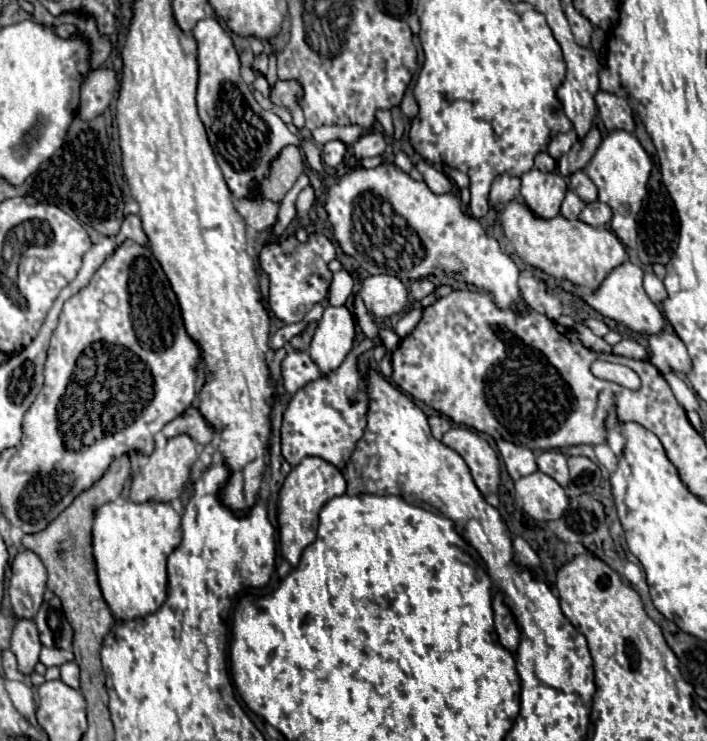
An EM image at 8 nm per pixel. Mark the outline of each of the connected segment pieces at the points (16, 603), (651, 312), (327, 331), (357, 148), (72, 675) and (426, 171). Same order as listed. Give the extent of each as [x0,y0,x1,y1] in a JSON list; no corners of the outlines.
[[8,550,46,618],[580,262,666,336],[310,306,354,374],[352,130,386,158],[60,662,80,690],[416,160,450,194]]

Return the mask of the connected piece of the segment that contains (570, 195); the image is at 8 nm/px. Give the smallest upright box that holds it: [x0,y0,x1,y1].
[560,190,586,220]

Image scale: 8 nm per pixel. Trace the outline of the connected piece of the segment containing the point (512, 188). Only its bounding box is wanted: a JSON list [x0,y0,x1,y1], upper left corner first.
[490,174,520,206]

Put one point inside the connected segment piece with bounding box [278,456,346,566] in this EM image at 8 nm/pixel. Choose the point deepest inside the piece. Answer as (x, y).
(313, 482)

